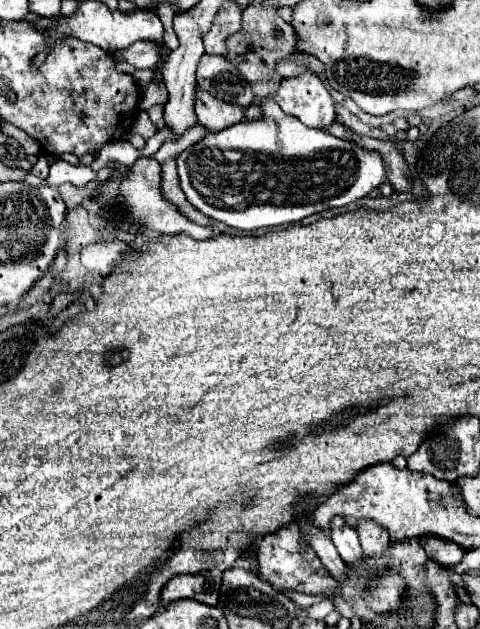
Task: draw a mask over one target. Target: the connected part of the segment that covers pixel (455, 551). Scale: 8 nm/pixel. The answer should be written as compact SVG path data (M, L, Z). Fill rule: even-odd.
M428 535L428 539L420 539L420 543L426 549L428 559L438 561L446 567L460 563L464 557L462 547L456 547L456 543L448 543L446 539L436 539L436 535Z

